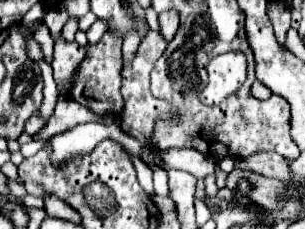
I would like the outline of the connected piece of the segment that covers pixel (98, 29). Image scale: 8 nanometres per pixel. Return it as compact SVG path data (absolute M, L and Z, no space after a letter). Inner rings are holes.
M97 21L97 23L87 31L89 43L97 43L97 41L103 37L105 31L107 31L107 21Z

